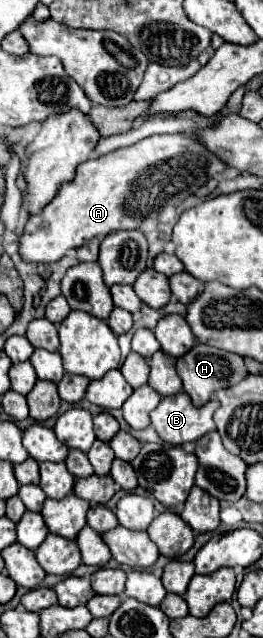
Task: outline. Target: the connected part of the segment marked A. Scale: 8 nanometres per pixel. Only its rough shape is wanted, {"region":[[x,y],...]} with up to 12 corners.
{"region":[[195,133],[79,165],[31,215],[21,257],[53,263],[139,229],[227,165]]}

